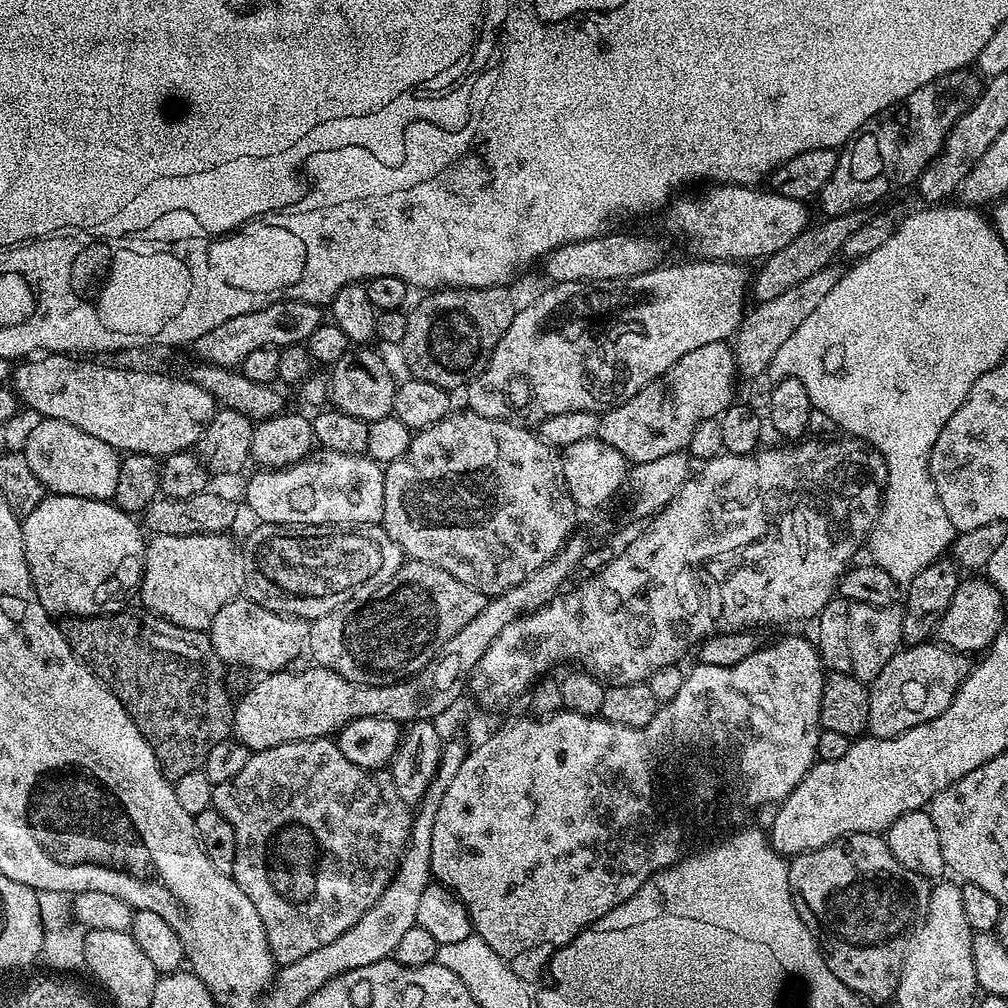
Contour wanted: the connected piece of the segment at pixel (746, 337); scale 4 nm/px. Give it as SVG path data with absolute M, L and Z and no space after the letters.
M833 262L817 274L810 275L803 282L798 282L795 286L790 286L783 294L778 294L775 298L770 298L768 302L758 302L754 309L752 307L745 313L739 327L734 333L735 340L743 342L740 352L737 351L735 369L746 378L758 377L770 365L772 360L776 360L780 348L792 337L798 326L802 324L813 313L813 308L819 303L828 300L836 284L842 278L842 270L839 263Z

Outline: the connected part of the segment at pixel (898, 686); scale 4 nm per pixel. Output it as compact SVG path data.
M925 642L904 646L881 668L881 673L867 685L867 731L880 740L901 736L914 726L922 726L938 718L952 705L956 691L968 677L969 657L953 652L939 642Z

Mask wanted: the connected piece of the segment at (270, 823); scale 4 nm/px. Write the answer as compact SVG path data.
M332 738L290 741L268 750L253 752L246 766L234 778L213 787L211 807L219 811L234 830L236 857L230 875L242 894L254 902L254 910L258 910L258 918L262 918L272 958L277 965L298 962L298 958L306 958L306 954L318 950L316 944L320 944L320 936L316 936L316 920L304 920L304 916L292 908L292 903L284 904L284 900L280 900L280 896L268 888L268 876L264 876L270 845L280 829L284 828L284 820L304 820L308 828L316 828L320 844L324 844L328 852L336 852L344 864L380 868L380 864L388 860L388 868L396 868L400 864L396 852L404 851L400 849L400 804L396 804L398 794L392 796L395 791L395 782L387 771L369 770L355 765L350 762L350 758L346 758L339 743Z

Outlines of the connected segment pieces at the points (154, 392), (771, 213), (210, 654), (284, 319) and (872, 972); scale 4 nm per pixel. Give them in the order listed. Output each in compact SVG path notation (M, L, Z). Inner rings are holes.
M44 354L39 358L28 358L17 363L12 369L10 387L16 393L17 399L25 409L33 408L37 417L46 420L65 420L70 422L70 426L78 426L78 430L86 430L86 434L94 434L94 438L102 438L110 447L119 450L121 453L140 453L142 455L153 456L155 458L165 458L191 449L191 444L199 445L205 439L205 432L218 411L218 403L210 393L196 385L192 380L176 376L163 376L160 372L139 372L136 368L111 368L108 364L91 364L88 360L75 360L77 357L72 354Z
M722 184L711 190L713 192L706 193L697 204L692 200L680 200L667 209L669 226L688 239L693 257L733 262L759 261L794 242L794 238L798 238L810 223L809 205L803 200L782 198L782 194L771 190L756 192L760 190L746 184Z
M147 610L128 611L69 619L68 628L66 624L68 645L78 659L115 691L141 732L161 735L165 740L176 738L170 742L170 753L163 762L183 768L195 767L212 744L232 736L234 696L228 693L228 684L224 681L226 666L218 654L214 654L207 631L183 628Z
M274 300L259 305L250 312L240 312L237 316L228 316L224 321L213 323L212 329L202 338L192 341L190 351L197 361L214 366L233 368L243 365L254 350L303 345L308 342L316 330L325 323L326 312L321 305L301 300Z
M852 832L849 836L840 836L821 848L799 852L787 861L787 865L794 906L816 939L834 978L869 1002L891 1001L900 981L900 967L904 952L908 949L908 938L921 919L922 909L928 902L928 892L911 884L916 882L910 879L909 873L905 872L894 854L890 854L887 839L874 832Z

